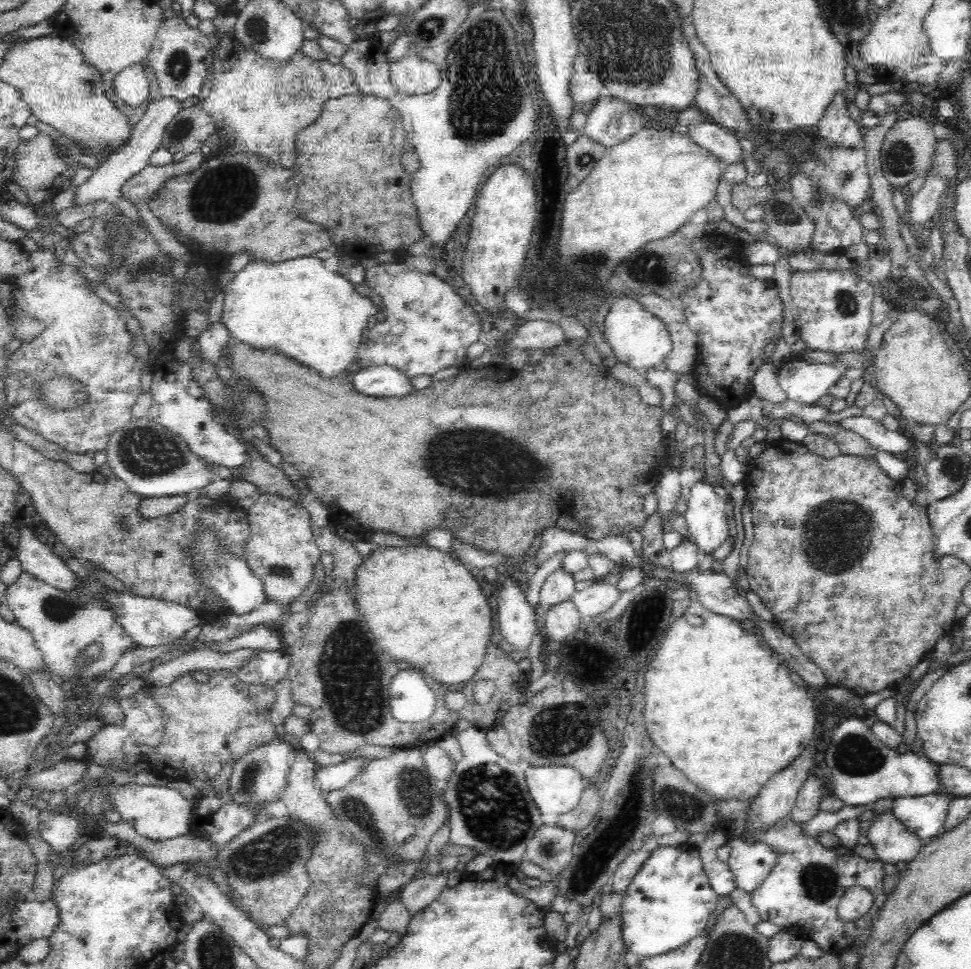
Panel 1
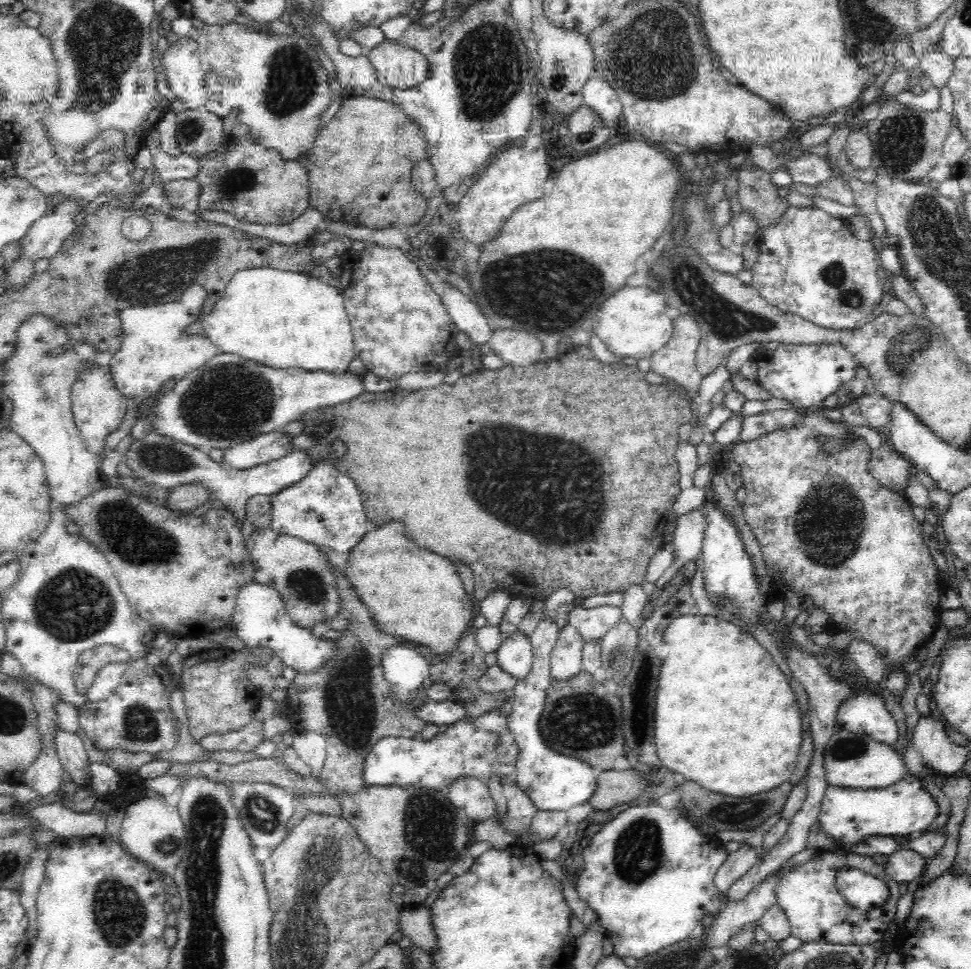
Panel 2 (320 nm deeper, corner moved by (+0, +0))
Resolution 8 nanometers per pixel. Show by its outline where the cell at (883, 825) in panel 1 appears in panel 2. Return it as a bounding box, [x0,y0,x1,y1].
[886,846,928,884]

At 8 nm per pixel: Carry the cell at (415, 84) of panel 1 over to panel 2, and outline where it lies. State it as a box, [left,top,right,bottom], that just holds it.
[368,41,430,90]

